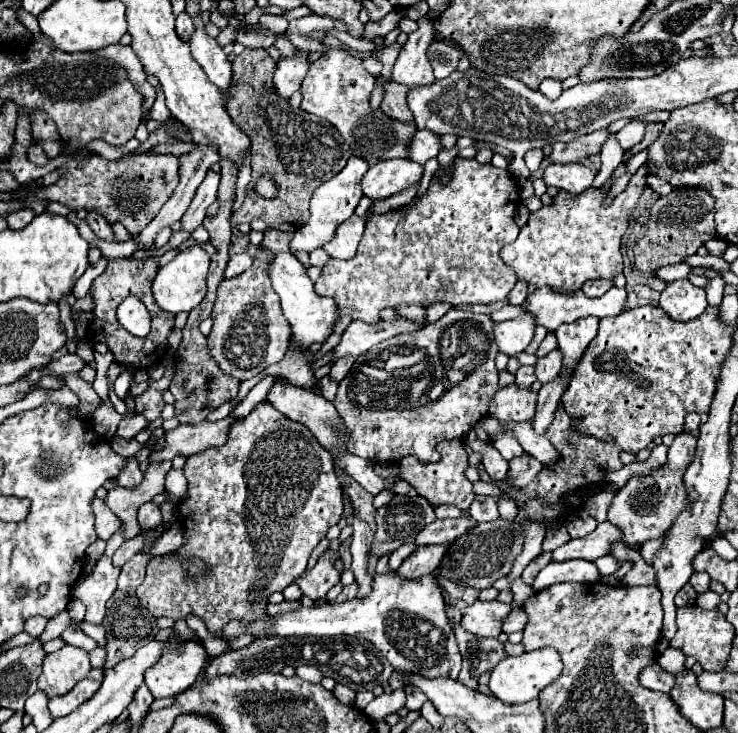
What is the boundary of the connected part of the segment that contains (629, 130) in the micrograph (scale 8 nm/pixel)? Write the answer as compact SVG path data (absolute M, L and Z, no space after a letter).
M633 120L629 126L625 126L623 130L619 130L615 134L615 138L617 138L619 146L623 150L627 150L627 148L635 146L639 140L643 140L643 134L645 134L645 130L639 130L639 120Z

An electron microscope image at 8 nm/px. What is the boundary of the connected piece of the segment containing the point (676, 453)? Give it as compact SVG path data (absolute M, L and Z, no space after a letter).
M685 432L677 434L673 444L669 446L667 466L659 468L657 472L645 478L635 476L615 494L615 500L609 508L609 522L617 524L623 530L623 538L627 544L643 544L651 538L661 538L671 528L681 508L685 508L687 498L685 498L683 474L693 460L695 444L697 444L697 438L693 438L691 434L685 434Z

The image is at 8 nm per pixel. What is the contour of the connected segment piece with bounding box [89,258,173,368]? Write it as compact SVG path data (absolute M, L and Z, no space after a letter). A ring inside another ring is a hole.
M115 258L109 262L107 270L95 278L93 286L91 286L91 294L95 298L95 322L89 326L89 334L93 334L91 338L95 342L105 342L109 346L109 350L115 354L115 360L123 366L135 366L135 368L149 368L153 366L157 360L163 358L165 348L167 348L167 336L173 330L173 314L161 310L155 300L153 300L153 292L151 292L151 284L153 278L159 270L159 264L155 258L145 258L145 260L135 260L135 258ZM135 294L139 298L143 298L143 302L147 304L151 318L153 318L153 326L151 326L151 334L147 338L137 338L133 334L129 334L115 316L117 306L129 296Z

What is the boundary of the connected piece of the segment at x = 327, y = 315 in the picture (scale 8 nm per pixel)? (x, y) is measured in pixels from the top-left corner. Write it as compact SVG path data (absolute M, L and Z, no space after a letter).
M279 252L273 260L273 268L271 268L271 282L275 292L281 296L281 306L283 306L283 314L291 326L291 346L285 354L285 358L273 366L269 366L267 370L263 370L261 374L241 383L237 398L230 402L240 402L244 400L249 391L259 383L266 375L275 374L281 376L285 380L289 380L293 386L299 388L315 388L319 384L319 380L315 378L315 370L313 370L313 360L311 360L311 346L313 344L323 344L331 332L335 322L339 320L339 308L335 304L333 298L329 296L319 296L315 292L315 286L311 282L311 278L305 272L305 266L291 254L291 252Z

